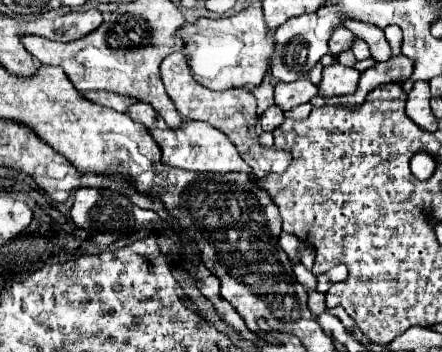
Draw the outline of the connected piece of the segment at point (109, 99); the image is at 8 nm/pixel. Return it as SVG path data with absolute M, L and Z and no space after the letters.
M84 92L82 96L88 98L88 100L94 102L94 104L112 108L112 110L116 110L116 112L126 112L128 106L134 102L132 98L120 96L120 94L114 94L114 92Z

